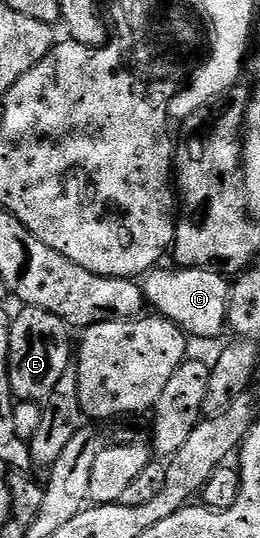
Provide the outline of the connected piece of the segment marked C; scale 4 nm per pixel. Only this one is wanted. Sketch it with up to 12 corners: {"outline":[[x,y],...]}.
{"outline":[[206,267],[153,269],[145,300],[189,336],[228,327],[230,283]]}

